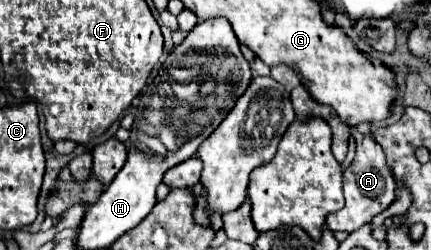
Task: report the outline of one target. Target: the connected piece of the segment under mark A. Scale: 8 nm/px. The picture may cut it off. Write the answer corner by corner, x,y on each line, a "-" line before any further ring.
356,133
356,145
358,145
356,157
344,169
342,191
344,191
344,197
346,197
346,205
344,205
344,209
328,215
326,225
328,225
330,231
346,231
346,233
356,231
358,227
370,223
372,217
382,213
396,197
394,195
396,181
394,181
390,167
386,165
386,157
384,157
382,147
372,139
372,135
360,135
360,133

